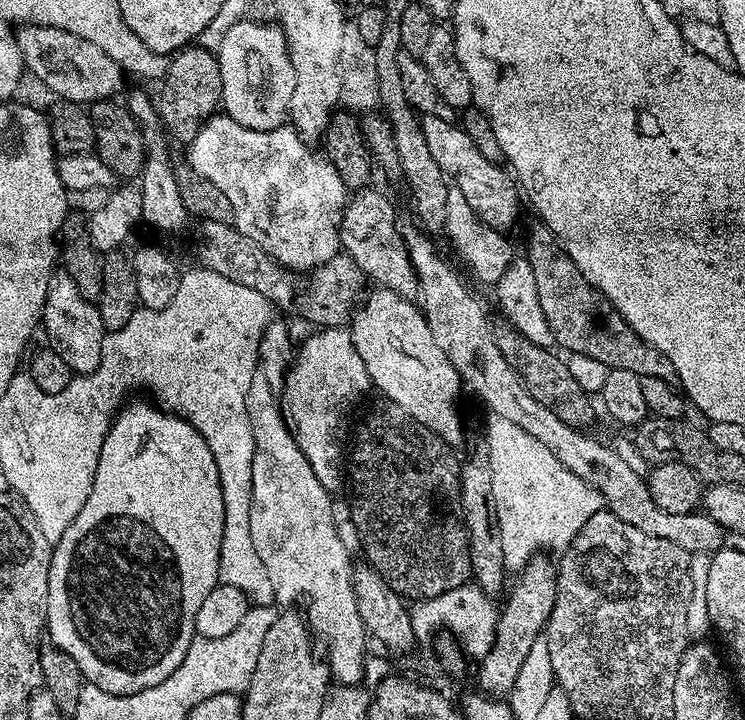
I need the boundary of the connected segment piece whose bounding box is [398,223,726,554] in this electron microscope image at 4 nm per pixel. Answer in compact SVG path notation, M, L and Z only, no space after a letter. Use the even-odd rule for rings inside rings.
M415 223L399 225L400 237L408 248L408 257L416 270L418 281L418 307L424 313L424 321L430 326L430 334L434 334L434 342L450 358L450 362L458 370L461 381L468 384L484 399L492 416L506 418L506 422L514 422L514 426L522 426L526 434L538 438L542 446L546 446L578 478L587 484L594 485L600 491L607 511L612 512L622 522L630 522L630 526L638 526L646 534L654 538L666 538L670 542L678 542L689 554L694 552L714 553L722 546L720 540L726 536L726 529L714 518L705 516L697 510L686 514L666 514L654 502L643 475L639 476L618 453L607 448L600 440L594 440L579 428L566 426L558 418L558 414L546 410L542 402L538 402L526 390L520 375L502 358L502 350L498 350L498 342L492 333L493 321L488 321L488 312L480 305L476 296L468 293L460 276L444 260L436 257L427 235ZM428 239L428 240L427 240Z

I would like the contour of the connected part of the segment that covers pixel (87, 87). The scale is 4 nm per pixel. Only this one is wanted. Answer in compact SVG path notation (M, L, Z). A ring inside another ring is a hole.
M22 24L14 35L23 67L27 71L29 68L60 100L88 106L95 101L115 97L115 92L124 84L126 73L119 61L108 56L104 48L78 34L70 34L54 26Z

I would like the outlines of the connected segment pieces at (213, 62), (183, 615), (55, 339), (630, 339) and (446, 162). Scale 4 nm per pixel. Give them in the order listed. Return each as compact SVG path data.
M196 47L181 48L179 52L175 53L169 59L168 71L162 77L164 89L160 92L160 100L158 96L160 124L163 131L173 141L175 141L174 139L184 140L183 142L193 140L200 127L221 107L222 74L217 53L215 51L207 52L204 48Z
M147 399L144 400L136 400L133 404L125 403L108 428L106 438L102 442L102 450L98 454L98 470L94 474L94 486L82 510L78 510L78 518L74 518L74 522L66 526L60 540L54 545L48 575L47 639L62 650L66 650L66 654L70 654L74 662L78 662L78 670L87 683L98 686L98 690L106 690L106 694L115 696L133 696L135 692L141 692L150 686L158 686L158 682L170 678L174 670L182 666L182 658L186 658L186 650L190 650L196 636L198 609L202 607L206 594L210 594L210 590L216 588L220 578L218 562L222 550L224 499L222 482L218 478L218 462L214 462L214 454L210 454L210 446L206 446L206 438L202 438L202 434L194 430L190 421Z
M60 270L53 275L46 290L46 302L44 303L44 315L42 317L42 332L48 335L47 347L70 366L74 374L92 372L100 365L102 354L102 342L106 335L106 329L102 322L102 314L99 307L87 298L74 286L74 278L70 278L67 272Z
M536 222L528 232L526 257L534 272L538 304L542 306L542 313L545 314L549 330L553 332L555 343L564 347L565 353L597 359L609 369L634 370L634 374L641 377L653 376L662 378L667 384L677 383L670 358L643 340L624 321L622 314L618 314L616 307L594 285L586 282L586 278L582 278L582 270L574 266L572 259L564 252L564 247L543 222Z
M420 116L420 129L426 138L426 146L430 149L430 158L438 162L438 166L443 170L445 177L457 188L462 190L466 202L470 202L470 210L478 214L492 228L509 230L516 224L516 219L520 216L520 200L522 204L522 192L514 179L513 173L507 167L490 162L490 158L485 158L478 151L478 146L474 146L474 141L470 139L470 134L459 123L451 124L448 120L443 120L440 116Z

